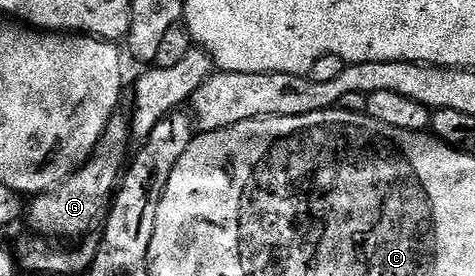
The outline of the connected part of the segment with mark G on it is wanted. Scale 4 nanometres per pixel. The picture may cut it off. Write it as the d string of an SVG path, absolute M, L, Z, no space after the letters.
M116 113L108 121L96 149L88 157L88 161L83 167L77 167L74 173L64 181L60 181L52 189L43 191L41 195L35 195L29 200L28 206L24 211L25 222L30 222L30 227L35 236L45 237L51 241L66 241L62 239L81 240L89 236L94 226L101 224L105 220L114 196L120 186L120 180L128 166L128 160L132 155L132 136L130 134L130 124L127 116Z

